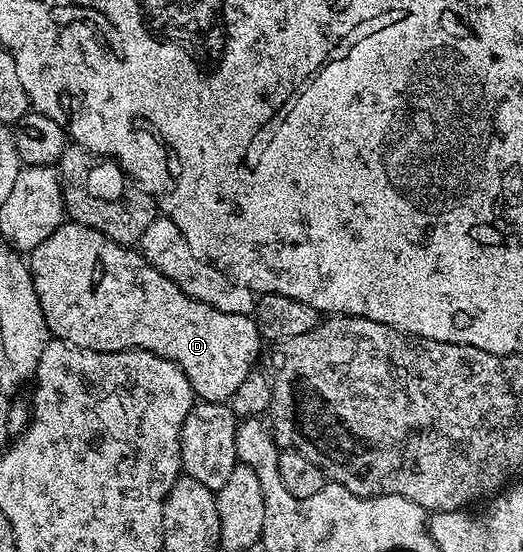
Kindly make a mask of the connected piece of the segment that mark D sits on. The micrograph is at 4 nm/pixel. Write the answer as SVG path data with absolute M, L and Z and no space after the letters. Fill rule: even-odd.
M64 223L60 229L53 231L53 235L49 235L49 239L45 239L45 243L31 250L29 264L37 299L52 338L102 353L144 349L169 359L181 367L199 401L230 402L237 387L241 387L241 383L245 383L247 376L256 368L261 338L254 316L222 313L209 307L209 303L201 303L185 295L177 283L165 279L157 267L150 265L142 253L118 245L101 231Z

